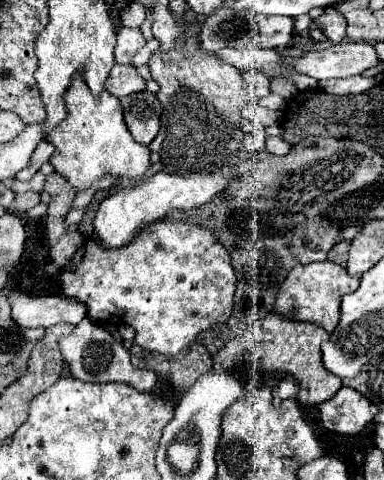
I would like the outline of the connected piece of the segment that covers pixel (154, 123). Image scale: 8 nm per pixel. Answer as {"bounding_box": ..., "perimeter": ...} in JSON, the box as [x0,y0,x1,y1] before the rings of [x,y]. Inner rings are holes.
{"bounding_box":[119,91,161,145],"perimeter":[[[139,91],[119,99],[123,109],[123,119],[133,139],[141,145],[149,145],[159,131],[161,105],[153,93]]]}

